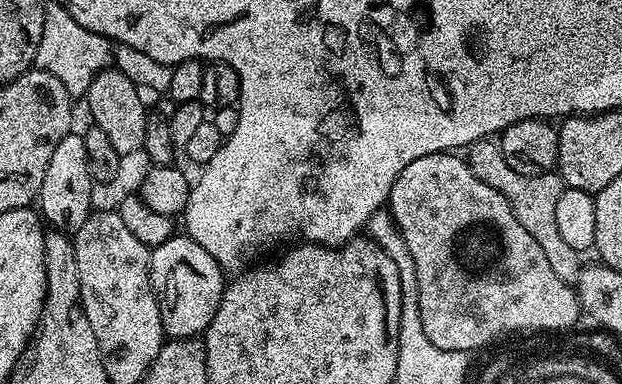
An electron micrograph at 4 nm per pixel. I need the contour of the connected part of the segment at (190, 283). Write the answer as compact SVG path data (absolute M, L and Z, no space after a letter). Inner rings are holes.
M187 236L168 238L163 244L152 247L149 279L153 281L157 302L161 306L161 323L166 335L170 339L204 335L219 308L221 293L227 285L226 275L211 252L203 252L203 248L199 248L199 244Z

